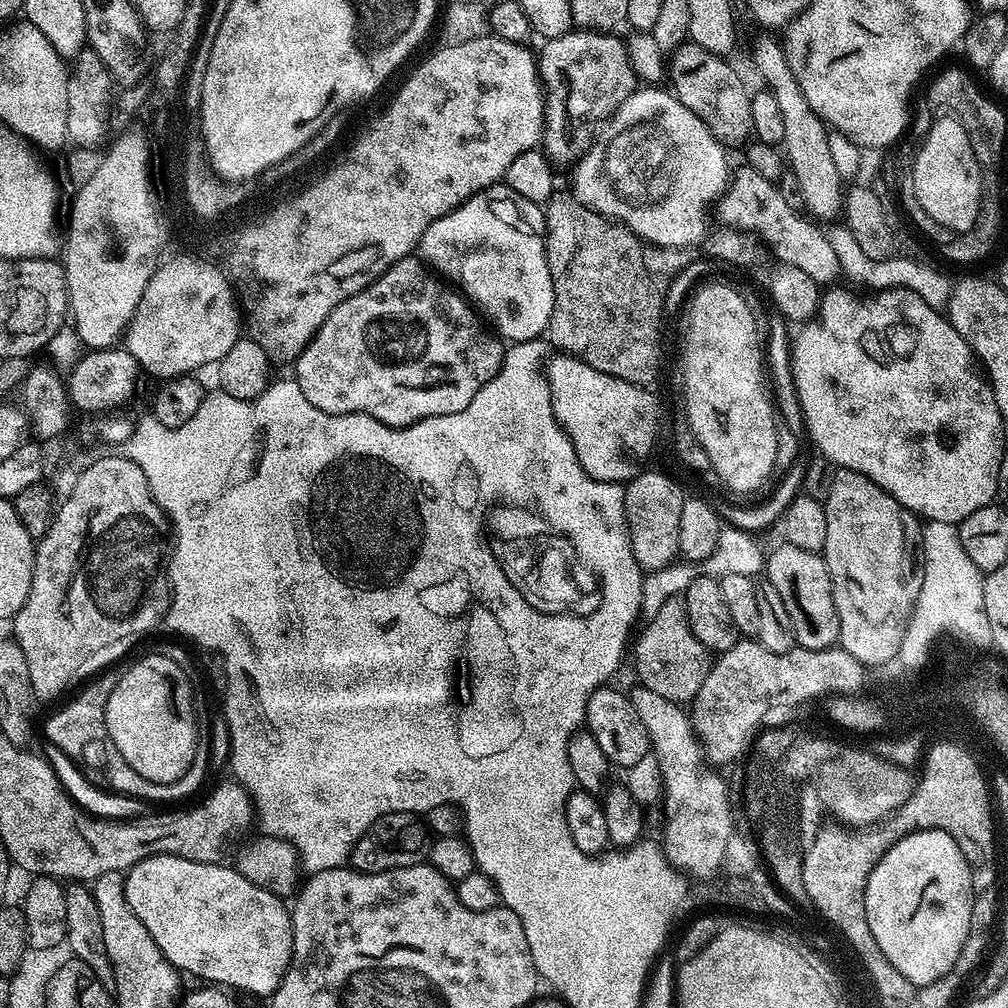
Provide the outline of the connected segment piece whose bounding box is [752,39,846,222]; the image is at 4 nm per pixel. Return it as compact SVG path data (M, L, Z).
M760 40L752 50L753 62L756 63L756 72L765 80L763 82L778 102L782 112L783 129L785 131L782 143L782 152L786 157L787 167L798 178L802 186L802 198L804 208L809 217L817 221L832 220L841 215L844 207L845 185L834 166L830 154L830 142L828 141L829 125L820 119L820 115L810 106L802 86L796 81L796 75L788 64L788 58L784 55L783 43L776 40Z

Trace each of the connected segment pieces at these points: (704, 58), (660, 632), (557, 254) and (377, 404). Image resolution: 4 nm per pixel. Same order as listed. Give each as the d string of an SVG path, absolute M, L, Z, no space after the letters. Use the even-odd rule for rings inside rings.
M691 42L678 45L670 56L671 91L706 126L725 146L743 145L753 133L751 91L744 85L744 80L728 65L725 57L714 54L702 46Z
M675 598L664 602L658 614L647 618L645 624L645 628L639 629L634 640L639 683L654 690L654 694L662 694L662 698L670 698L670 702L687 705L695 700L702 682L706 682L710 654L702 646L702 642L694 638L694 630L690 628L683 599Z
M568 194L553 195L546 205L544 230L550 278L554 282L554 310L546 340L553 349L614 374L622 382L652 386L660 372L660 327L664 324L662 292L656 288L643 261L645 245L623 224L617 224L577 203Z
M410 255L389 266L376 281L358 295L346 298L329 314L295 360L294 378L302 394L326 414L364 412L392 428L404 428L431 416L466 410L480 387L500 371L505 351L505 345L485 327L473 305L433 275L423 260Z

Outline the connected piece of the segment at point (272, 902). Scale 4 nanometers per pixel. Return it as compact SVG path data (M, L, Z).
M151 856L128 869L124 877L124 897L130 910L134 910L146 930L150 930L150 938L154 938L158 950L162 950L164 957L181 973L189 972L200 982L212 986L237 988L252 996L268 998L292 962L292 914L281 897L250 882L235 867L226 865L224 862L203 864L177 856Z

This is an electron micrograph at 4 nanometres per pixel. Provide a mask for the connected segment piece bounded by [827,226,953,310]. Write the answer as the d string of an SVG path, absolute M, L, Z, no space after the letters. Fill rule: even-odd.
M847 227L829 229L828 241L830 246L834 246L834 254L838 257L841 273L845 277L849 276L856 284L861 284L864 290L883 290L885 288L905 288L922 298L922 302L926 302L926 306L947 309L948 301L952 297L953 281L947 280L942 273L936 268L931 268L928 264L919 264L916 260L911 260L908 256L897 254L889 258L889 260L875 260L874 258L866 258L862 246L858 246L858 242L854 242L854 234Z

